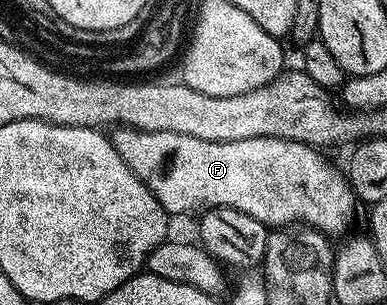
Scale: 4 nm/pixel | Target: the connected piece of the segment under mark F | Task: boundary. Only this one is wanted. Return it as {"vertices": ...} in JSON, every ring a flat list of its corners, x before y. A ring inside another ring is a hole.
{"vertices":[[124,125,116,128,111,138,119,157,127,161,131,173,151,189,153,196,170,216,185,215,188,211,204,213,213,207,239,209,264,223,266,228,280,229,286,225,305,224,326,236,334,237,353,219,355,196,348,178,335,171,318,148,308,143,255,137,247,141,203,141,183,133,155,133,137,131]]}

